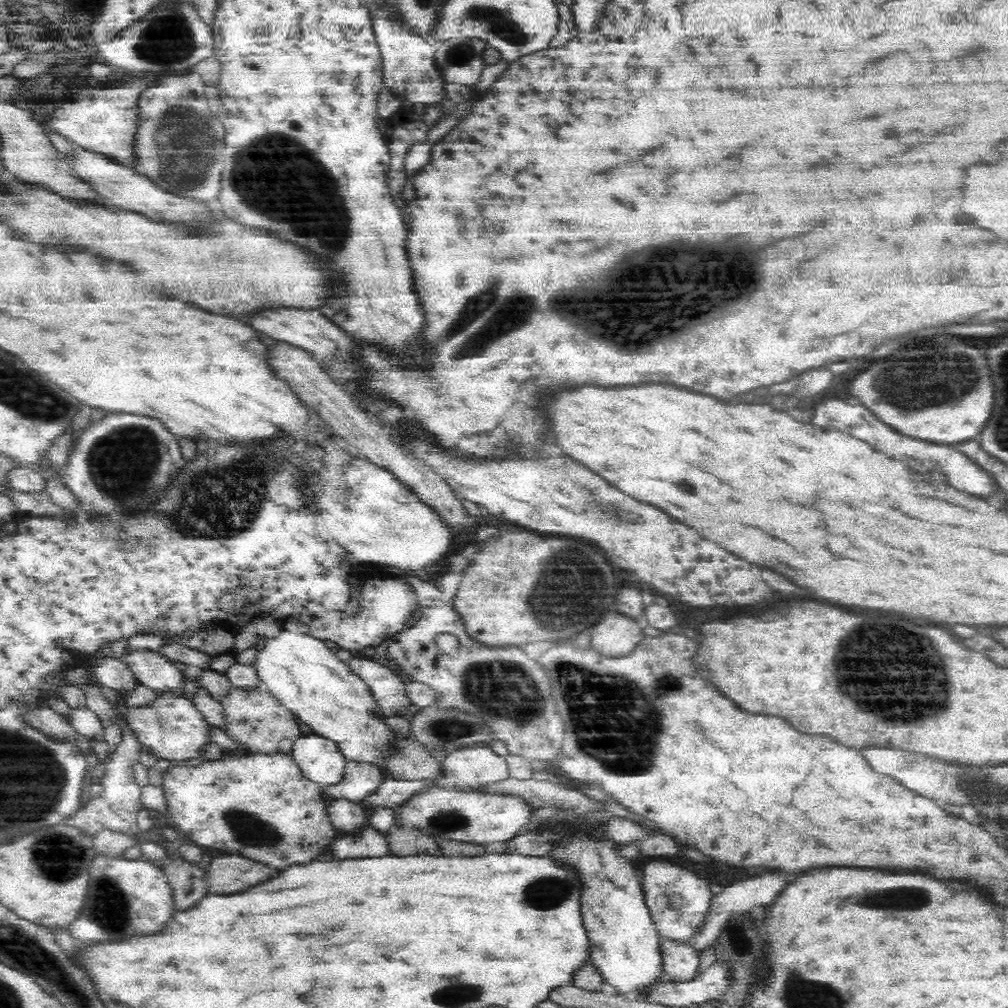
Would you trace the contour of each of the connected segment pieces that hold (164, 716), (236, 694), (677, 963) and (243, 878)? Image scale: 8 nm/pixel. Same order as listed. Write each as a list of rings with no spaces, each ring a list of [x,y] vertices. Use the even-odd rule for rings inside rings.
[[[160,695],[152,707],[129,710],[127,716],[119,718],[122,729],[131,729],[138,740],[150,750],[158,760],[170,760],[176,764],[186,760],[196,760],[202,756],[202,750],[212,744],[212,727],[194,702],[186,697]]]
[[[234,688],[231,695],[221,703],[231,724],[226,733],[232,739],[247,745],[252,754],[289,755],[294,741],[302,736],[298,731],[299,724],[293,718],[294,714],[264,690],[242,691]]]
[[[659,937],[656,950],[660,953],[663,978],[679,982],[696,978],[699,954],[692,949],[692,945],[681,940]]]
[[[232,854],[212,859],[205,873],[206,888],[212,894],[240,892],[278,874],[262,863]]]

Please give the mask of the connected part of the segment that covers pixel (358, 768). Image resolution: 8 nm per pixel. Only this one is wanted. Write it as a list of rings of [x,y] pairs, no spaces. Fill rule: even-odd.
[[[347,762],[340,782],[333,785],[321,785],[320,797],[330,802],[333,800],[358,801],[366,798],[370,792],[378,788],[378,784],[387,778],[378,773],[376,768],[366,768],[365,764]]]

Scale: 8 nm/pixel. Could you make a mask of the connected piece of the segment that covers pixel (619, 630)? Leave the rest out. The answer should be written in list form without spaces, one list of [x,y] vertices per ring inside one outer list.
[[[608,614],[590,630],[590,644],[587,648],[606,658],[626,656],[644,637],[642,626],[643,623],[622,615]]]

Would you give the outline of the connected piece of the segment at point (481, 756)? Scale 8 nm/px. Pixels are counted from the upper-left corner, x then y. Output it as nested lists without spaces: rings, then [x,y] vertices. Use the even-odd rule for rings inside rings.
[[[490,746],[464,747],[450,751],[443,761],[444,772],[437,784],[464,789],[504,780],[509,777],[505,760]]]

